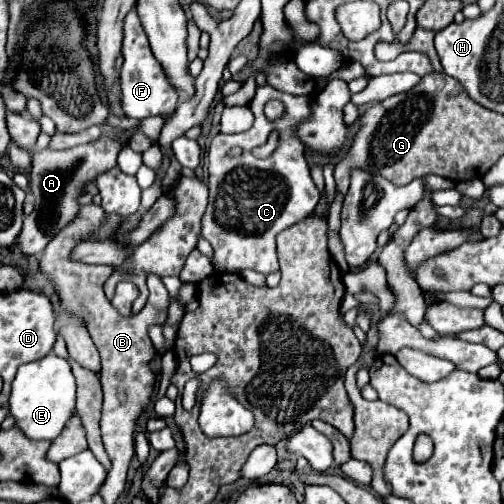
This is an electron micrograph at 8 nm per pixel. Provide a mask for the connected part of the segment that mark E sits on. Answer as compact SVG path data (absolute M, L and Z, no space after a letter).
M49 353L39 361L21 365L11 385L9 411L15 419L15 427L29 439L55 439L71 417L71 411L75 411L75 377L69 361Z

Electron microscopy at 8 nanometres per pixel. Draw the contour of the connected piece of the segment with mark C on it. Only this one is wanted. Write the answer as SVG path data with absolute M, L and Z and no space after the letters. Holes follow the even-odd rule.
M269 85L257 87L257 93L249 103L249 109L255 115L253 127L249 131L235 133L235 135L221 135L219 133L217 137L213 137L213 141L209 145L209 153L207 153L207 159L209 159L209 169L207 169L209 171L209 205L207 205L207 211L201 219L201 229L203 229L201 235L213 247L213 265L217 271L239 273L243 269L253 269L253 271L259 271L263 275L277 271L279 263L277 263L277 253L275 253L275 235L279 231L299 223L301 219L305 219L315 209L315 205L319 203L319 191L317 191L317 187L309 175L309 167L305 161L305 149L299 143L299 139L293 135L295 123L307 119L311 113L309 101L311 101L309 97L295 97L289 93L279 93L277 89L273 89ZM269 99L279 99L287 107L287 115L283 115L283 119L279 119L279 123L271 123L263 115L263 105ZM263 127L279 127L281 141L279 141L277 151L271 157L257 159L251 155L253 147L249 147L249 143L257 143L257 137L263 137ZM233 147L241 149L241 157L229 157L229 151Z

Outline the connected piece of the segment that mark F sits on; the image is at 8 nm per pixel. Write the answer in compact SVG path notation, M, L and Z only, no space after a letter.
M131 9L123 23L123 67L121 67L121 107L127 117L143 119L151 115L171 115L177 107L177 91L169 85L159 61L153 57L147 35L141 29L137 11Z

